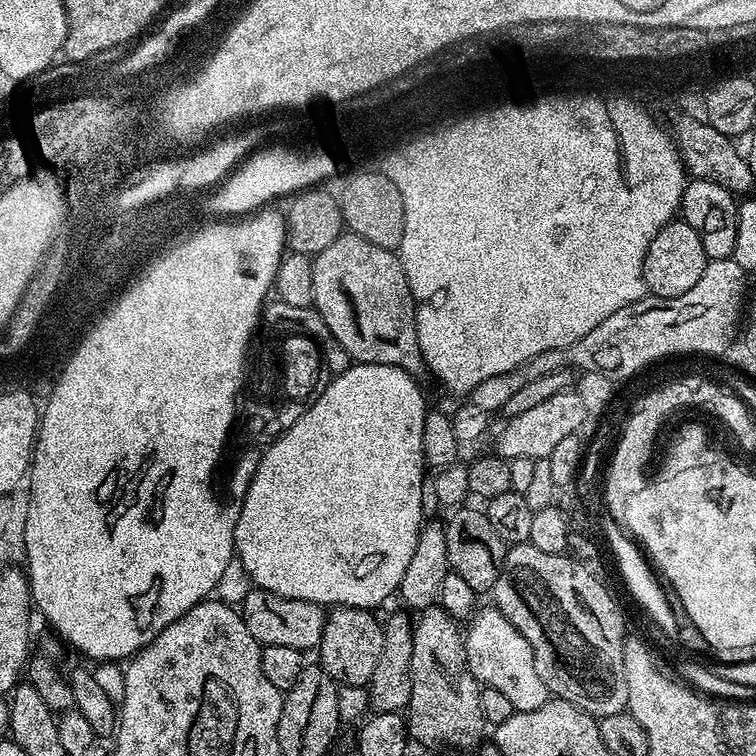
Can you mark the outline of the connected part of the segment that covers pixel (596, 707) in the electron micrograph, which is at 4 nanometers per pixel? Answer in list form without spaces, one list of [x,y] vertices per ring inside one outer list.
[[[533,544],[509,547],[490,596],[494,607],[530,642],[534,666],[549,693],[597,718],[628,707],[624,620],[605,581],[568,554],[546,554]]]

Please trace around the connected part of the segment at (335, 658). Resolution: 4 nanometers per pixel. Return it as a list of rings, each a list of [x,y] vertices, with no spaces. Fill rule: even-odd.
[[[333,607],[327,613],[327,624],[322,634],[318,647],[319,667],[323,668],[333,680],[344,686],[366,686],[378,667],[378,658],[382,658],[382,642],[384,641],[384,630],[381,621],[375,620],[373,613],[366,608],[342,608]]]

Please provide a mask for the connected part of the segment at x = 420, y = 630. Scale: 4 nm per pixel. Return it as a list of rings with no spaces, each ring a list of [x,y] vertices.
[[[433,606],[431,608],[425,608],[419,613],[420,617],[415,617],[412,625],[412,641],[414,642],[414,654],[410,658],[410,682],[412,683],[412,697],[408,703],[406,709],[406,719],[408,722],[408,735],[413,741],[416,740],[420,744],[425,744],[428,748],[472,748],[475,749],[477,745],[485,739],[484,728],[486,729],[486,721],[482,714],[482,702],[480,701],[480,681],[474,678],[474,674],[470,670],[468,665],[468,659],[466,658],[466,646],[464,645],[465,633],[462,631],[458,620],[451,616],[446,609],[441,606]]]

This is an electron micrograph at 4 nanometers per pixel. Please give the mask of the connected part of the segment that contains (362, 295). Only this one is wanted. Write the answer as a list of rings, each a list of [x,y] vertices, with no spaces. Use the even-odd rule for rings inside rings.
[[[350,231],[341,232],[326,250],[316,253],[312,261],[314,270],[313,305],[318,314],[330,326],[330,334],[342,342],[346,354],[357,364],[381,364],[382,366],[398,366],[411,376],[419,377],[425,371],[424,355],[418,346],[418,330],[416,321],[411,315],[415,313],[416,303],[410,290],[410,282],[406,278],[406,270],[402,270],[399,255],[391,248],[374,246],[374,242],[366,242],[358,234]]]

